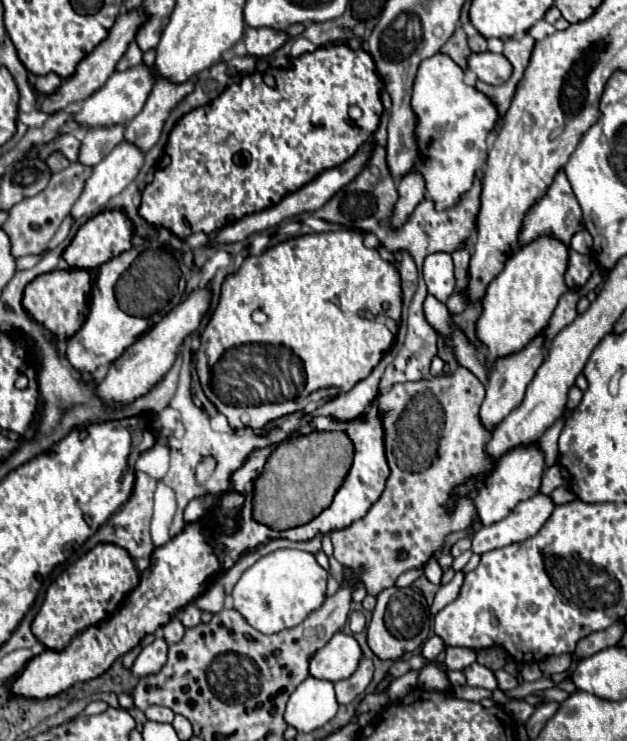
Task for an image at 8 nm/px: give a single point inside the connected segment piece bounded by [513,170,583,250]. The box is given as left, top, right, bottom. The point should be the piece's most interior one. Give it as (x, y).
(558, 213)

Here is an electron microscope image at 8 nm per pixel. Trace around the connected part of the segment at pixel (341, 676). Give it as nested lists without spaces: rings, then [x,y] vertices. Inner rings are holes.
[[[337,632],[323,648],[309,658],[309,674],[319,680],[345,680],[361,660],[361,648],[353,636]]]

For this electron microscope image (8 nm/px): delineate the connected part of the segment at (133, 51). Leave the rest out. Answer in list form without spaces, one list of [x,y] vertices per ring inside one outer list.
[[[133,40],[131,44],[129,44],[129,48],[127,48],[127,52],[123,54],[123,58],[119,60],[119,64],[117,64],[117,70],[127,70],[127,68],[131,68],[131,66],[135,66],[135,64],[139,64],[143,60],[143,50],[137,46],[137,42]]]

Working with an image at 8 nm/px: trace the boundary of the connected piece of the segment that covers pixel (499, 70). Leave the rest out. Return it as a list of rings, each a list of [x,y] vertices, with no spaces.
[[[473,52],[467,56],[469,70],[485,84],[503,84],[509,78],[509,62],[503,54],[493,52]]]

